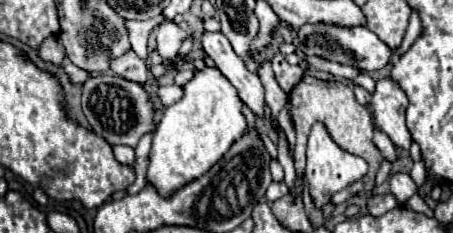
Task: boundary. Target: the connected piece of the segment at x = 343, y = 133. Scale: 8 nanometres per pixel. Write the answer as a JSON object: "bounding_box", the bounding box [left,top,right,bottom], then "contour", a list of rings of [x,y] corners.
{"bounding_box":[291,74,383,205],"contour":[[[305,74],[299,84],[291,90],[291,116],[293,116],[293,124],[295,124],[295,130],[297,134],[307,134],[307,128],[313,126],[313,122],[323,122],[327,132],[331,134],[331,138],[347,152],[353,152],[357,156],[361,156],[367,164],[369,164],[369,172],[363,180],[351,184],[337,192],[331,198],[333,205],[339,205],[347,201],[353,194],[357,194],[359,190],[367,190],[371,192],[373,190],[373,180],[375,180],[375,172],[383,160],[381,152],[377,150],[377,146],[373,144],[373,122],[371,122],[371,114],[367,112],[365,106],[361,106],[357,100],[355,100],[355,94],[353,94],[353,88],[347,86],[347,84],[341,84],[341,82],[323,82],[323,80],[317,80],[309,74]]]}

